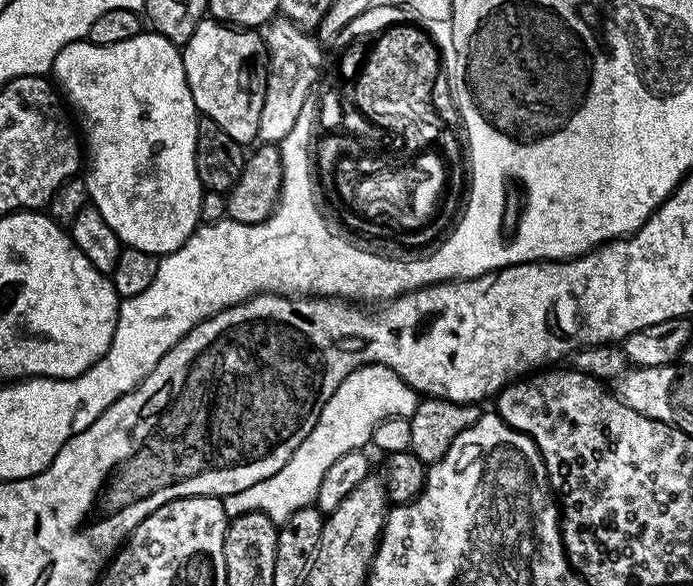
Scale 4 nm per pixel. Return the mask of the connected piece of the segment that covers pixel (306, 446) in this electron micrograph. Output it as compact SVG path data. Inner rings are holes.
M363 364L361 368L354 369L338 390L330 394L330 402L322 406L322 414L318 414L314 430L302 438L286 466L282 466L278 474L270 474L270 478L262 478L262 482L254 482L254 486L246 486L246 490L238 490L238 494L230 497L231 503L236 504L235 515L261 512L279 526L290 518L290 514L294 514L294 510L313 507L318 486L322 486L322 478L326 478L326 470L330 470L338 458L361 451L384 420L392 416L411 418L417 403L415 390L385 364Z

